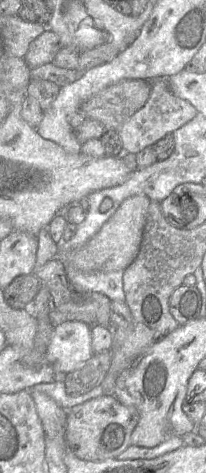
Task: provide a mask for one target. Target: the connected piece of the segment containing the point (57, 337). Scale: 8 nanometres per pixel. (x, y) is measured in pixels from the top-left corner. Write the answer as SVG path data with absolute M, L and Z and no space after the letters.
M80 321L55 326L45 352L48 363L58 374L67 374L79 368L93 354L91 326Z

